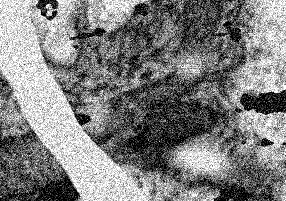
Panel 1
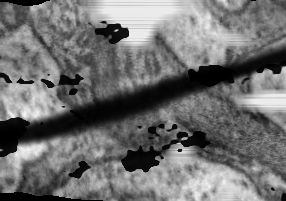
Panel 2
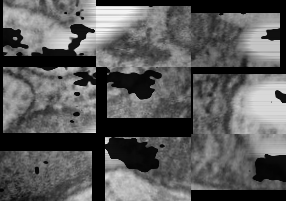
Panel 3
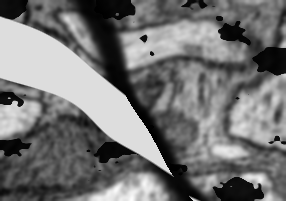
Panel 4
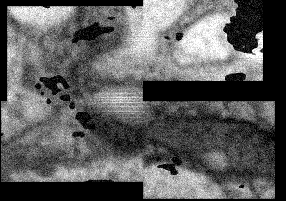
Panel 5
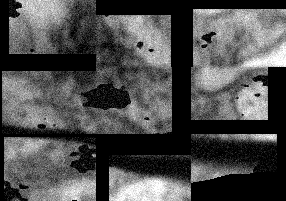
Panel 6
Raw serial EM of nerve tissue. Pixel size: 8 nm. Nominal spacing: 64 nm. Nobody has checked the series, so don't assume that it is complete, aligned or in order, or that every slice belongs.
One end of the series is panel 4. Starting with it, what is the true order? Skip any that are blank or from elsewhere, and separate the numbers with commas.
4, 5, 3, 6, 1, 2

